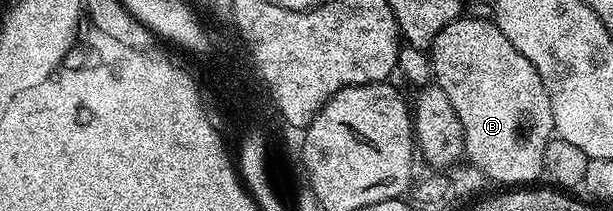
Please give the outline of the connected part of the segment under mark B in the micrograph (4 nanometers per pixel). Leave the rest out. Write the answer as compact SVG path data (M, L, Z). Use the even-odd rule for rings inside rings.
M456 18L433 40L430 47L431 77L435 85L450 96L450 104L454 104L454 112L458 112L458 120L462 120L464 133L464 152L467 161L477 166L484 173L485 179L504 184L532 184L536 177L544 174L544 153L546 144L554 136L554 112L550 108L550 96L546 92L546 84L542 84L542 76L502 36L495 21L484 18Z

